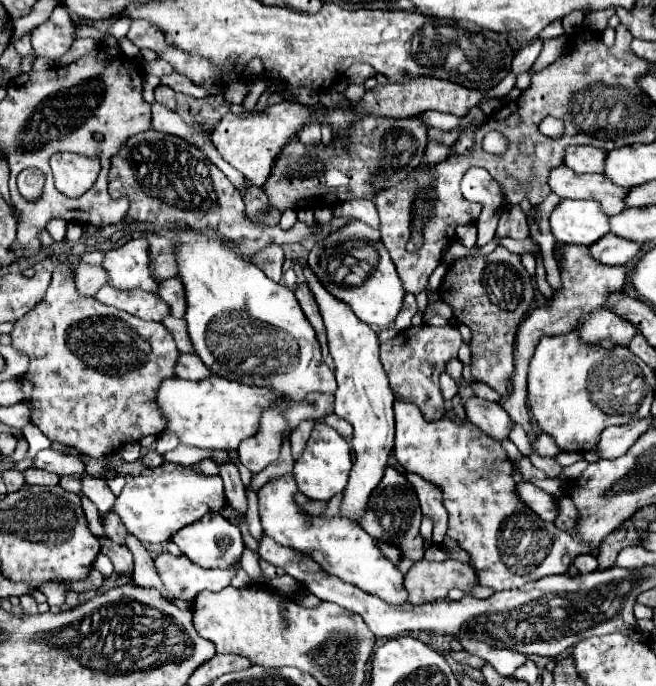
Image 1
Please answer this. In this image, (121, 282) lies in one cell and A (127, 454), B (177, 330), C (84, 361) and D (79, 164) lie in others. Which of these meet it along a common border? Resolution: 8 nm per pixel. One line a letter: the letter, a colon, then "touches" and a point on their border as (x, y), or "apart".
A: apart
B: apart
C: apart
D: apart

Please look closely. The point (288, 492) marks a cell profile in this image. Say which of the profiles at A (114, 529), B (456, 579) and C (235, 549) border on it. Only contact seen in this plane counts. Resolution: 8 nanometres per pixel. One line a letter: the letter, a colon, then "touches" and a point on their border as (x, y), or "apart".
A: apart
B: touches (404, 589)
C: apart

